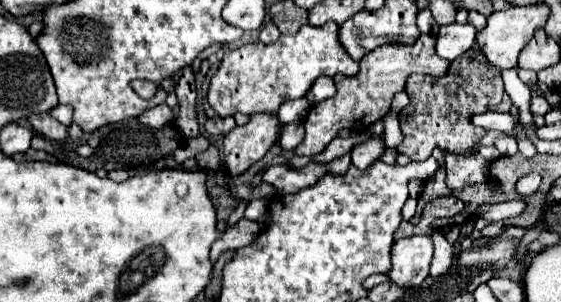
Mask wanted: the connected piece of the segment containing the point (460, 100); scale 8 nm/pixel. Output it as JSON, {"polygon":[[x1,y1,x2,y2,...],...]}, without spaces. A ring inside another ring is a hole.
{"polygon":[[470,49,450,63,446,77,410,75,406,93,410,97,410,105,398,113,404,141,396,149,412,161,424,161,432,155,434,147,440,145,450,145,450,153,466,153,472,149,486,135,486,129,472,125,472,115,486,113,492,105,498,105,504,95,504,83,500,69,490,65,484,57,480,59,478,51],[412,83,430,83,426,87,430,87,432,93,416,97,412,93]]}

